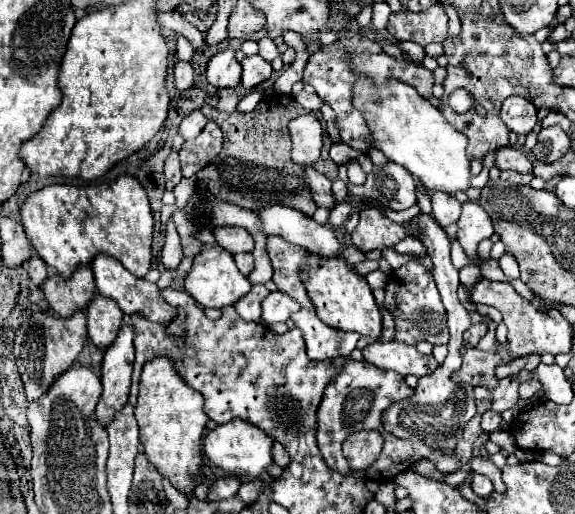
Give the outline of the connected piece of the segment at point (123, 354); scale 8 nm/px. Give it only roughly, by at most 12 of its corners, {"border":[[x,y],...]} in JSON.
{"border":[[123,325],[101,363],[97,421],[125,407],[133,371],[133,327]]}

